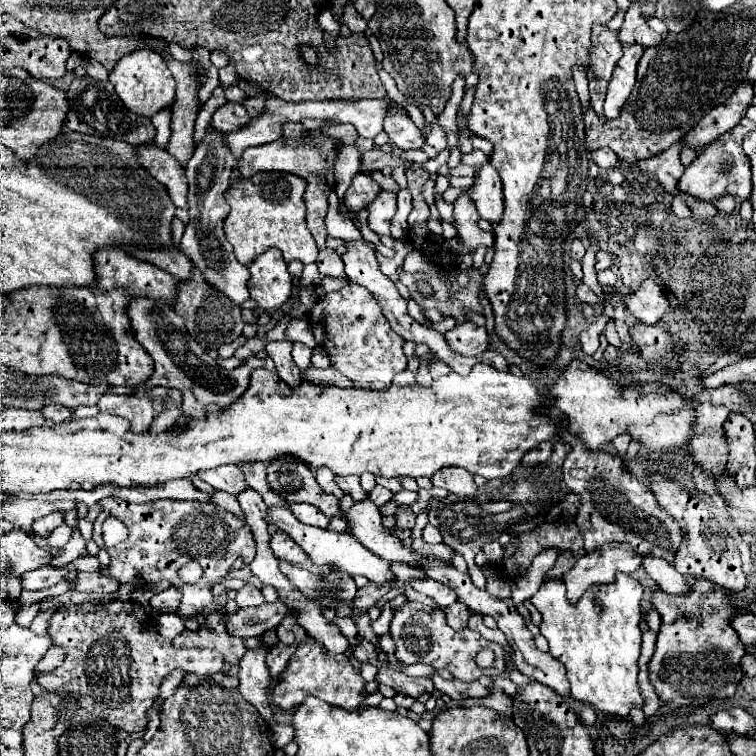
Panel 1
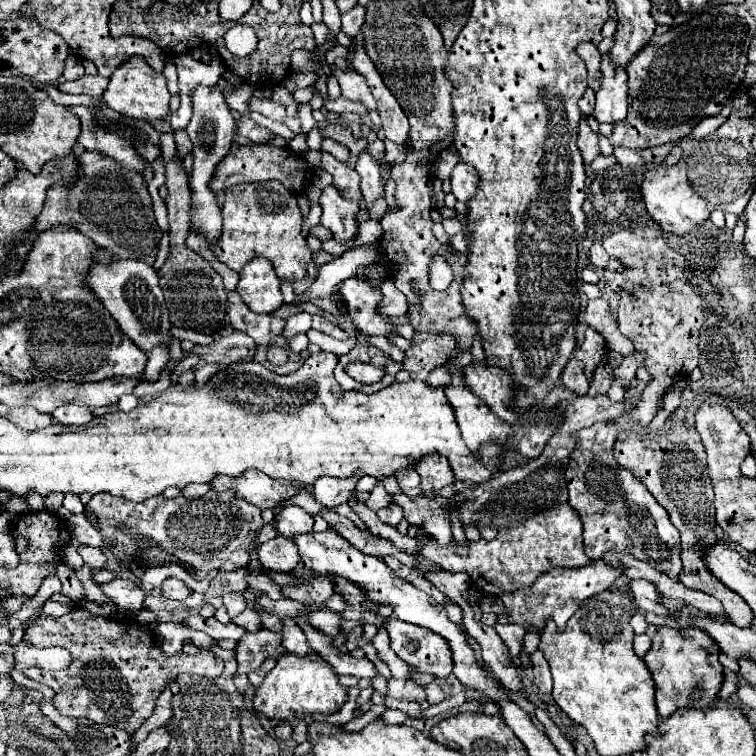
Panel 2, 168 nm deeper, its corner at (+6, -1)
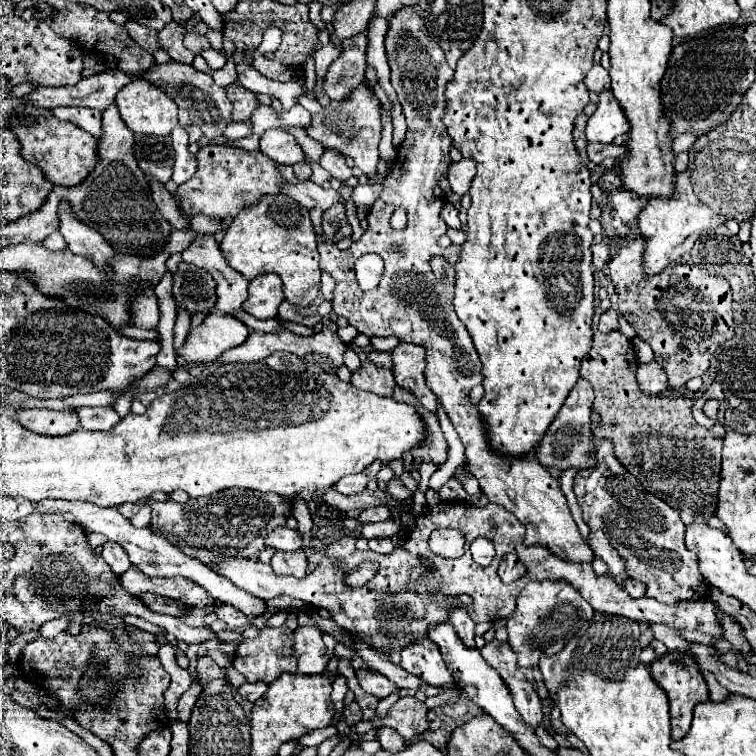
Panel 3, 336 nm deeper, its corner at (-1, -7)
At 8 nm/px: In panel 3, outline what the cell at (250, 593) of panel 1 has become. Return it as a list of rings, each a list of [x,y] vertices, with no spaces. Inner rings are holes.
[[[220,604],[216,608],[216,614],[222,622],[226,622],[230,630],[244,630],[248,626],[248,618],[238,608],[232,608],[230,604]]]

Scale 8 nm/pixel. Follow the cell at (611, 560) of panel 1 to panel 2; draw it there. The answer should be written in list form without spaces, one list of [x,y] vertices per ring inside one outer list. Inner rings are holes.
[[[593,560],[589,562],[589,566],[581,566],[577,570],[561,570],[561,568],[553,568],[547,574],[543,574],[535,584],[527,586],[527,588],[519,588],[515,592],[509,594],[501,594],[501,600],[507,608],[509,614],[509,622],[517,622],[521,626],[529,628],[537,628],[541,632],[543,624],[547,618],[557,622],[557,628],[563,630],[567,620],[575,614],[575,610],[579,608],[579,604],[593,596],[599,594],[601,590],[607,590],[613,586],[613,582],[623,574],[623,566],[611,566],[605,560]]]

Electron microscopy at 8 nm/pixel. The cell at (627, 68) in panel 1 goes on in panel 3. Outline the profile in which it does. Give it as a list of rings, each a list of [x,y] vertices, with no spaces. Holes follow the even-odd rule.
[[[604,90],[600,94],[600,102],[596,112],[588,118],[586,126],[586,140],[588,142],[600,142],[600,144],[612,144],[616,136],[626,134],[630,128],[622,108],[616,104],[610,90]]]

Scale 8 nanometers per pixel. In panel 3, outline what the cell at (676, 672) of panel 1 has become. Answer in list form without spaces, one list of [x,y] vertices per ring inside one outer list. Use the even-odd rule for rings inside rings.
[[[668,652],[662,658],[656,658],[650,666],[652,678],[664,688],[670,702],[672,740],[680,740],[688,732],[692,708],[696,706],[696,702],[708,700],[708,688],[704,678],[694,676],[690,672],[690,666],[684,664],[678,656],[684,654]]]

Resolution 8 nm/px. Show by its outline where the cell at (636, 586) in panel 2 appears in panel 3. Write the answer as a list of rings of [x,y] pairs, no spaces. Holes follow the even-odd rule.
[[[626,578],[626,580],[622,582],[622,588],[628,592],[630,598],[642,598],[642,594],[646,592],[644,586],[642,586],[638,580],[632,580],[632,578]]]

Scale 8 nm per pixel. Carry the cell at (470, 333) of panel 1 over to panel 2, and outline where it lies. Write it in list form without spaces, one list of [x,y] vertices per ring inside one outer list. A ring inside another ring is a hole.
[[[419,332],[413,336],[413,346],[407,350],[403,368],[413,380],[427,380],[433,368],[443,366],[457,352],[457,338],[453,334]]]

